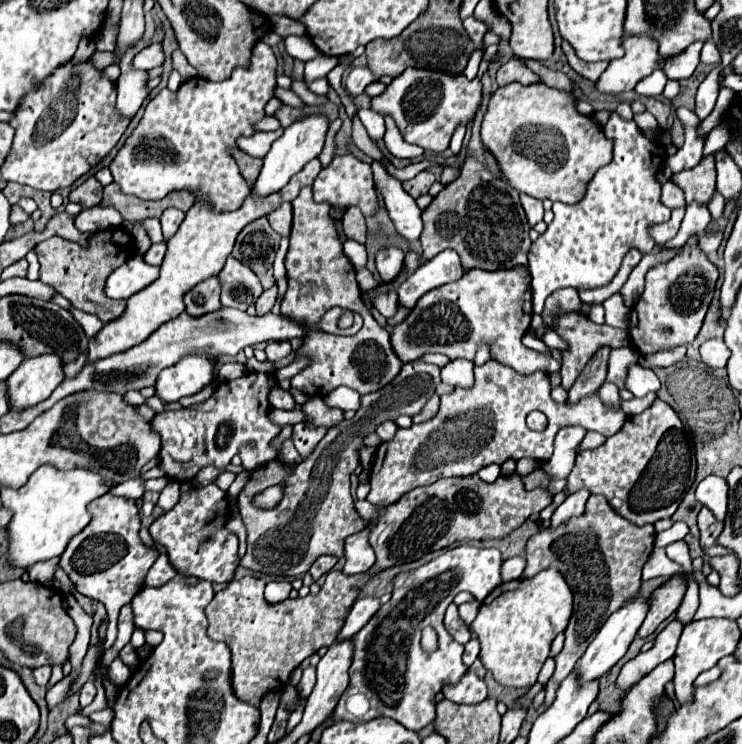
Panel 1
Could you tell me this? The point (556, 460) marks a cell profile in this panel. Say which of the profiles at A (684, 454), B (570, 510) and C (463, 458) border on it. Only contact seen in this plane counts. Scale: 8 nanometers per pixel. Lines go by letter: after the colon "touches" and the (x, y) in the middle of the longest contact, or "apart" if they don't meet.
A: touches (572, 466)
B: apart
C: touches (556, 434)

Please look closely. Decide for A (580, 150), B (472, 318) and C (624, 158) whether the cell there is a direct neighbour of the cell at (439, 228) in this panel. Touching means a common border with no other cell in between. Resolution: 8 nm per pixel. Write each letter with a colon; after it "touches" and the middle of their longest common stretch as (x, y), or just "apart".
A: touches (511, 184)
B: touches (496, 269)
C: touches (527, 253)

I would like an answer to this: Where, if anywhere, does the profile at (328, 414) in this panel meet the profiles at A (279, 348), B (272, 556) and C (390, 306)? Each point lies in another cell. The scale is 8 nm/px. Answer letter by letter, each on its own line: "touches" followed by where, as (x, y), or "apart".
A: apart
B: touches (336, 424)
C: apart

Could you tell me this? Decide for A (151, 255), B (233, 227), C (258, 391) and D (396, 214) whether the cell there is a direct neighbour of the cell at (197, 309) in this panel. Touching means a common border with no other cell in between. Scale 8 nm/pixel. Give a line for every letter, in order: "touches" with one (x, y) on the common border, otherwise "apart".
A: apart
B: touches (195, 285)
C: apart
D: apart

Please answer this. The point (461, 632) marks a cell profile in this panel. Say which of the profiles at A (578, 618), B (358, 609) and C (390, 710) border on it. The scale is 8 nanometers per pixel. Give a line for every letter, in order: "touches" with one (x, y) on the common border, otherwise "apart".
A: apart
B: apart
C: touches (446, 628)

